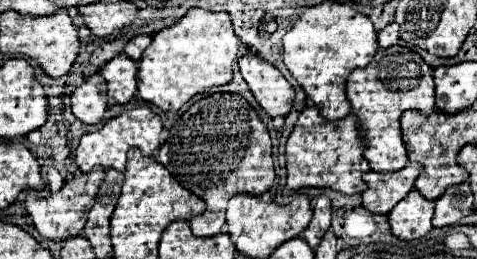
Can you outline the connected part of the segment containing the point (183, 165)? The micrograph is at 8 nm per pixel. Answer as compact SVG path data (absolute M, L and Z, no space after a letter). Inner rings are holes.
M216 93L196 101L168 131L168 139L160 147L156 161L208 205L208 211L190 221L190 229L196 237L214 237L222 233L224 211L230 197L238 193L262 195L274 185L272 141L268 129L240 95ZM208 187L222 187L228 195L204 195Z

